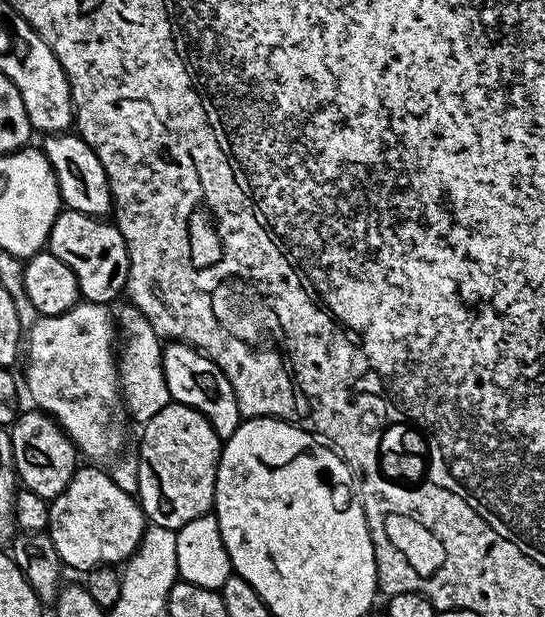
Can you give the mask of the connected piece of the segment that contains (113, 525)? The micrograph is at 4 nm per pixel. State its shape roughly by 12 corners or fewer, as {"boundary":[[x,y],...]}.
{"boundary":[[84,464],[48,502],[65,567],[123,564],[144,511]]}

